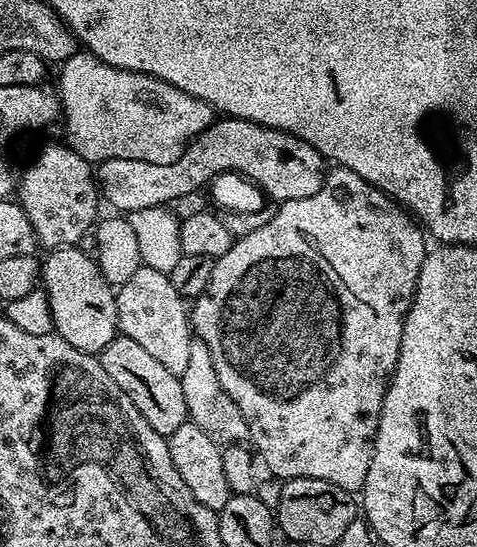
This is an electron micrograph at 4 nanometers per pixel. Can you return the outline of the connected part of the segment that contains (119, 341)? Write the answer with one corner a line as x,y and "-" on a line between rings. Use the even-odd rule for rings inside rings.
118,334
111,342
107,342
107,346
99,353
99,359
103,370
111,374
115,386
119,386
119,390
123,390
123,394
127,394
131,402
135,402
135,410
139,410
139,414
143,414
143,418
151,422
151,427
160,436
168,438
189,420
181,378
165,369
149,351
139,346
139,342

